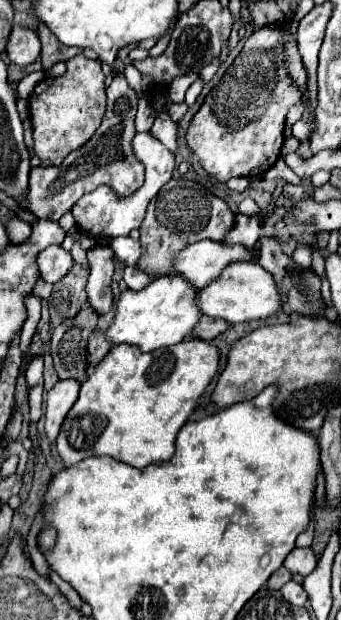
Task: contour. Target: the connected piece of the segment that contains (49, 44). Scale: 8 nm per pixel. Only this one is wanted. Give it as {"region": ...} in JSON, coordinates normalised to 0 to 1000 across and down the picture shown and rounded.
{"region":[[[111,40],[111,56],[117,56],[117,66],[123,66],[123,108],[129,115],[147,115],[164,102],[176,98],[199,98],[223,82],[194,76],[194,73],[176,73],[170,60],[135,44],[135,40]]]}

